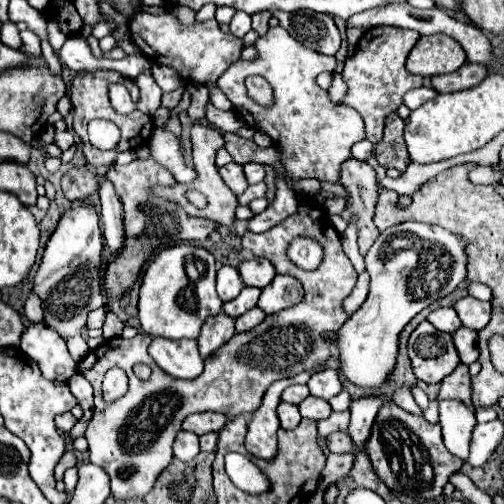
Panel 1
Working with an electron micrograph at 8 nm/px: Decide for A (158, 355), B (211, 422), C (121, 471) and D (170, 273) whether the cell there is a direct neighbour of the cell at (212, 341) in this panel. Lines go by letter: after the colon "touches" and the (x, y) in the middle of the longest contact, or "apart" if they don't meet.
A: touches (198, 349)
B: apart
C: touches (220, 346)
D: touches (205, 321)

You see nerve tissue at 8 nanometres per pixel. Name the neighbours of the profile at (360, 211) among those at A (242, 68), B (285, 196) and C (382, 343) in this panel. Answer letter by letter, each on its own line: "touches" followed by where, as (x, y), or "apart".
A: touches (340, 168)
B: apart
C: touches (372, 244)

